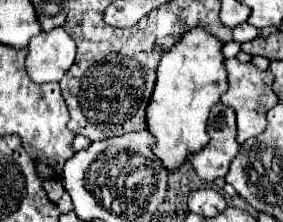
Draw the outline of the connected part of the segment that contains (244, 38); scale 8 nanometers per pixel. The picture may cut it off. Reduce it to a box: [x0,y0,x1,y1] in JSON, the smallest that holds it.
[234,22,258,44]

